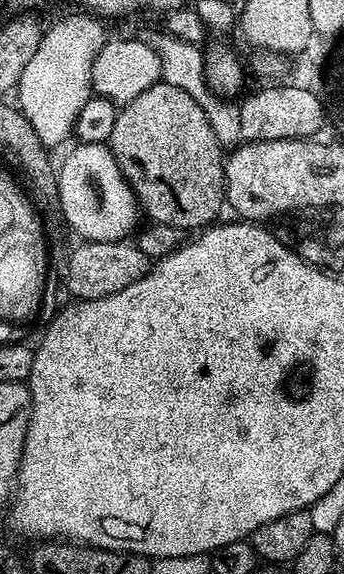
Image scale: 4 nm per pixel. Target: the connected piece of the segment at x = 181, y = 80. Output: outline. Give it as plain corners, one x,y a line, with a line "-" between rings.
151,32
145,36
146,44
155,52
160,60
162,83
177,86
185,90
207,112
209,126
213,126
213,134
217,134
217,142
224,150
231,150
241,141
241,114
238,107
231,102
220,102
207,89
203,78
203,55
198,43
184,40
182,35
170,36
167,32

